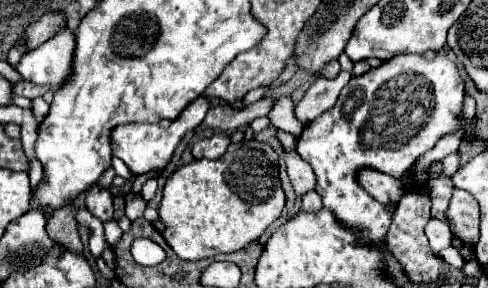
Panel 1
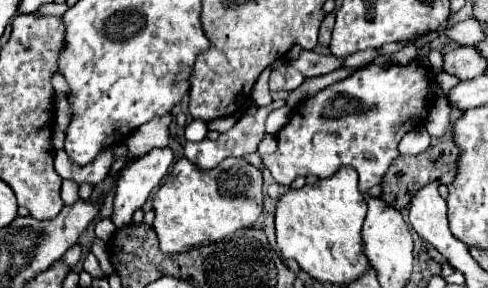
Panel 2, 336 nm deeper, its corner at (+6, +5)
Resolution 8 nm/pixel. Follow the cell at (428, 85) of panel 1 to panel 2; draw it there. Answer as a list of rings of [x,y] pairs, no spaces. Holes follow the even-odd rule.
[[[422,62],[358,68],[346,80],[296,104],[290,122],[276,134],[276,152],[260,158],[282,186],[288,186],[296,176],[328,178],[338,168],[352,166],[360,176],[360,192],[366,196],[368,188],[382,182],[390,162],[400,156],[398,142],[402,136],[426,118],[430,108],[428,86],[430,72]]]

